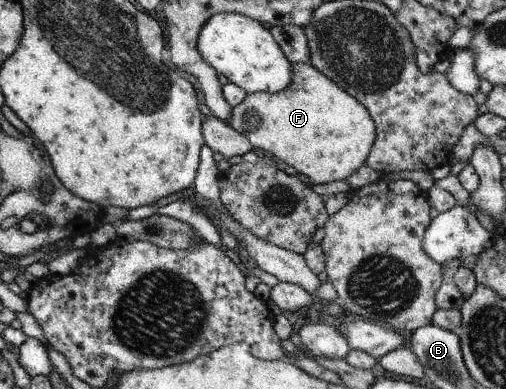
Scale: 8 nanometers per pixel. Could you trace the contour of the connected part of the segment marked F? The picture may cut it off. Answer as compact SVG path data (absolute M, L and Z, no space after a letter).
M294 62L292 75L293 80L279 92L247 94L244 101L233 107L227 124L249 139L257 156L276 163L282 161L288 170L303 173L314 184L346 180L356 169L365 165L366 157L376 139L376 126L370 112L355 97L308 62Z

